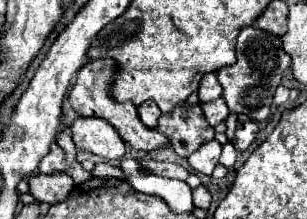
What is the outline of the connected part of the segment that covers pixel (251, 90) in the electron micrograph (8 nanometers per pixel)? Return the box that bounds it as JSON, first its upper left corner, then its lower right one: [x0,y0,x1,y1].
[215,26,291,120]

